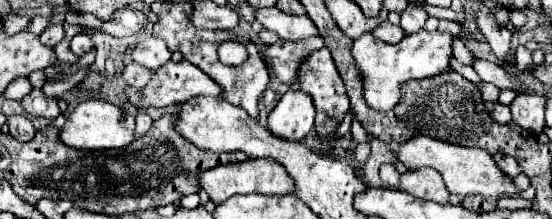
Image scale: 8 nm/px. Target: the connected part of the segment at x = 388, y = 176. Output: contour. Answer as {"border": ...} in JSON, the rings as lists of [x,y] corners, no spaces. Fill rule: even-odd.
{"border":[[[384,164],[380,168],[380,180],[384,186],[390,186],[390,188],[400,188],[400,174],[396,172],[394,164]]]}

